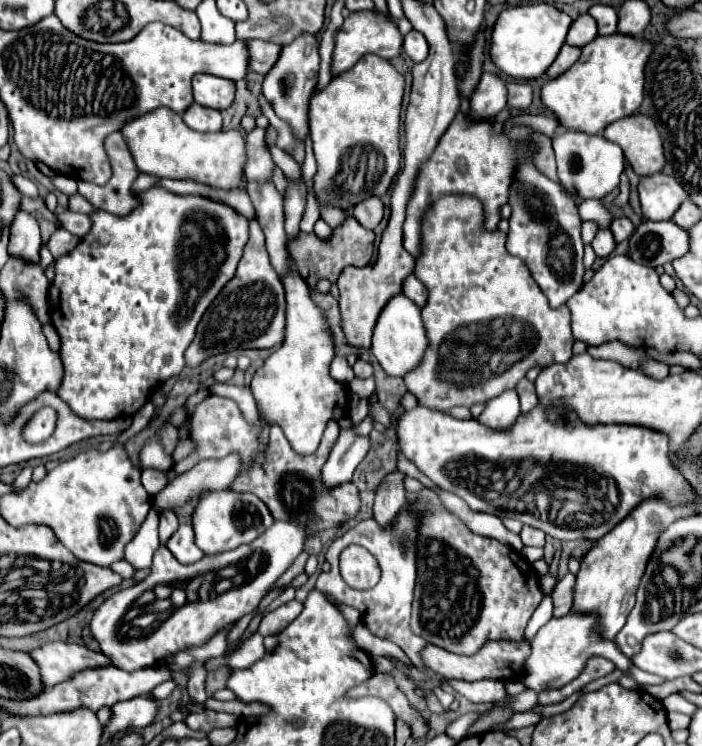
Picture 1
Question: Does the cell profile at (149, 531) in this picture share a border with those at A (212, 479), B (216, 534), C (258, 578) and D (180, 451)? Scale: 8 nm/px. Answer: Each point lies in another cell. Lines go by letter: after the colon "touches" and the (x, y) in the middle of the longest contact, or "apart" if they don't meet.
A: touches (156, 507)
B: apart
C: touches (152, 556)
D: apart

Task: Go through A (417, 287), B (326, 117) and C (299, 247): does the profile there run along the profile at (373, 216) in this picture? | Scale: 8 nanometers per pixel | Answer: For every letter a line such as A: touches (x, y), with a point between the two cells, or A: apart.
A: apart
B: touches (366, 199)
C: touches (358, 221)

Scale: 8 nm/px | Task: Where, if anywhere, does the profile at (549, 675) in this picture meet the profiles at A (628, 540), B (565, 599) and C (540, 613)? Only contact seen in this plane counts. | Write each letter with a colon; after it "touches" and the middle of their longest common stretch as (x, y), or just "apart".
A: touches (595, 624)
B: touches (561, 616)
C: touches (540, 628)

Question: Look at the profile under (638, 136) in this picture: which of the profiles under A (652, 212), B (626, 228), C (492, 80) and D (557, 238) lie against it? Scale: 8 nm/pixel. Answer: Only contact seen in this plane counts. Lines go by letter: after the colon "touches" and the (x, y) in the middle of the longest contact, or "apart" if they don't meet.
A: touches (650, 174)
B: apart
C: apart
D: apart

